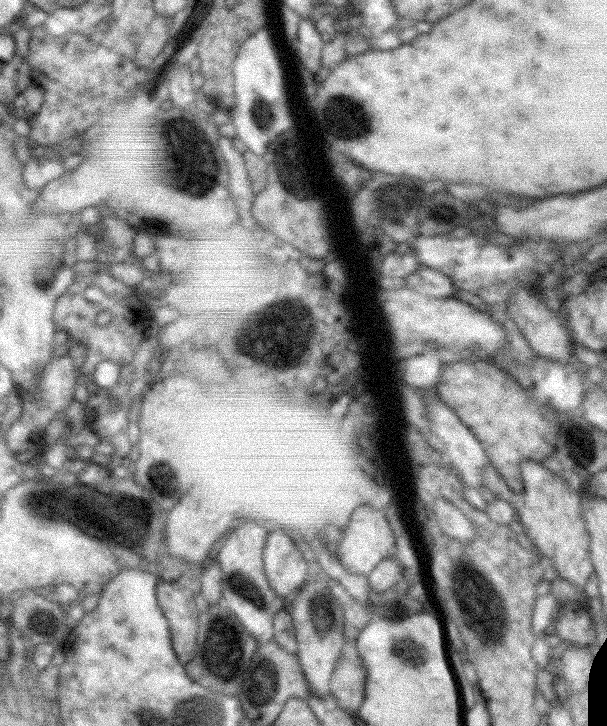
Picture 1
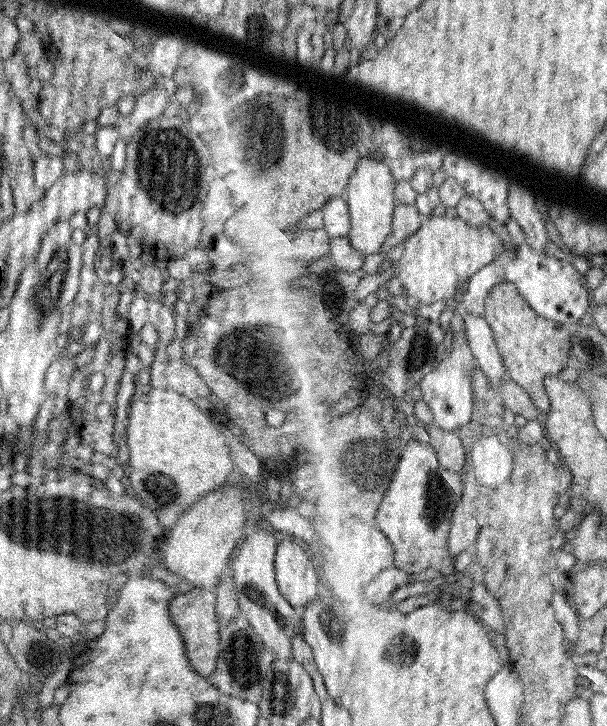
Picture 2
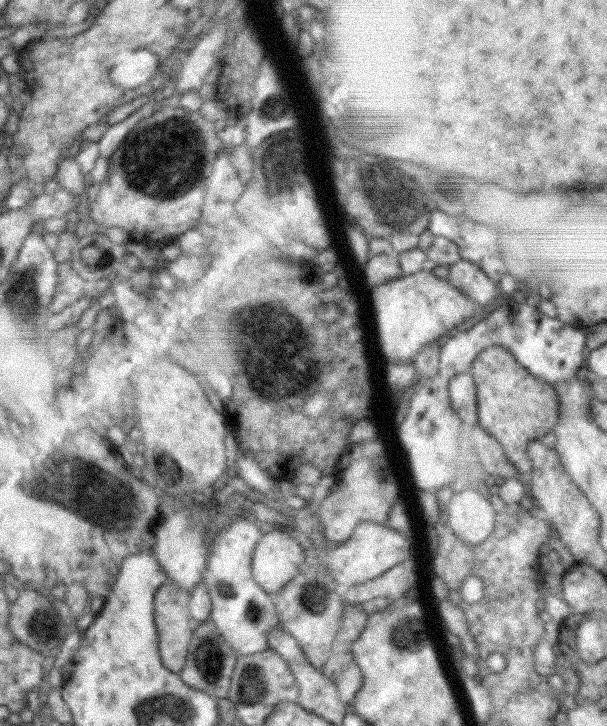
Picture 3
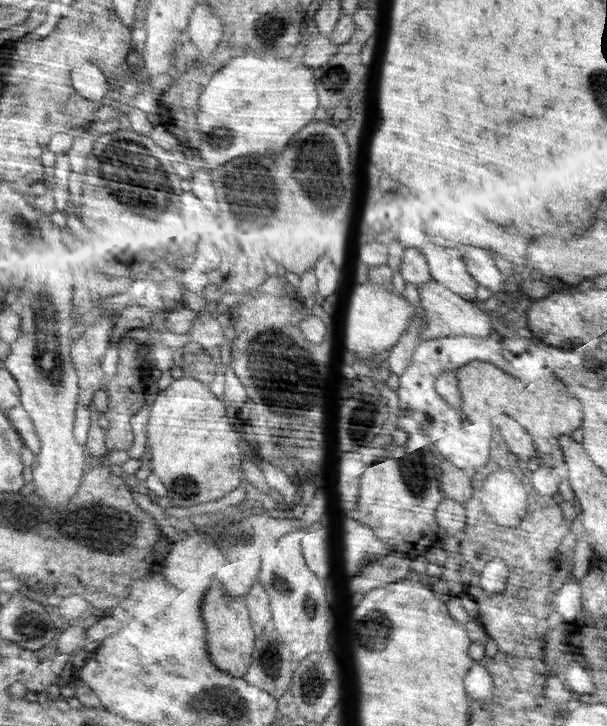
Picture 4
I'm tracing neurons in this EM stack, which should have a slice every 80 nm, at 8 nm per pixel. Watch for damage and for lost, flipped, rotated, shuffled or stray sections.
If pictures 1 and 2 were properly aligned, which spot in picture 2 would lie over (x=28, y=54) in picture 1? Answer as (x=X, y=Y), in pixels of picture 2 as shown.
(x=41, y=21)

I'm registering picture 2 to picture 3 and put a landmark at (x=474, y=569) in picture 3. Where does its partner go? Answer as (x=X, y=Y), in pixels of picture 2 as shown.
(x=489, y=520)

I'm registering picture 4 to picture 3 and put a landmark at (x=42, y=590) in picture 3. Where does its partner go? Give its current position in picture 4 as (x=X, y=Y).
(x=37, y=600)

